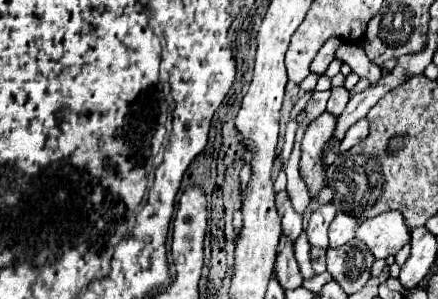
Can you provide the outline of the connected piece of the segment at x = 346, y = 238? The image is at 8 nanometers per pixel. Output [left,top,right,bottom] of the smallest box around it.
[328,213,360,247]

